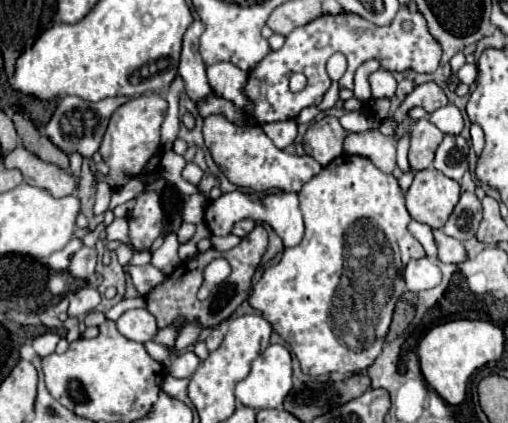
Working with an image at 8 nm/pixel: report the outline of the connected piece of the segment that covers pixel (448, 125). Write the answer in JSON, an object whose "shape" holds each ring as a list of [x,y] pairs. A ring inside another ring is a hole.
{"shape":[[[447,104],[447,106],[439,108],[439,110],[435,110],[429,116],[429,120],[445,134],[461,134],[461,130],[465,126],[461,110],[457,106],[453,106],[453,104]]]}

